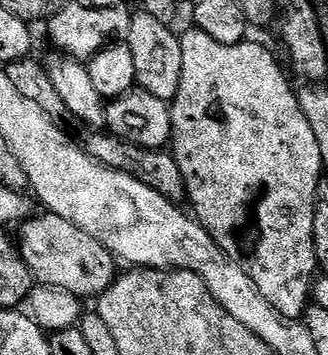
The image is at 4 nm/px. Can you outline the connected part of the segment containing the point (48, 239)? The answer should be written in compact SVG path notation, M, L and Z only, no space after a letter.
M40 212L22 222L23 229L17 233L19 254L25 259L29 271L36 282L49 287L61 287L80 299L97 299L115 281L117 276L117 258L93 235L81 231L81 227L73 227L69 219L61 219L61 215Z

